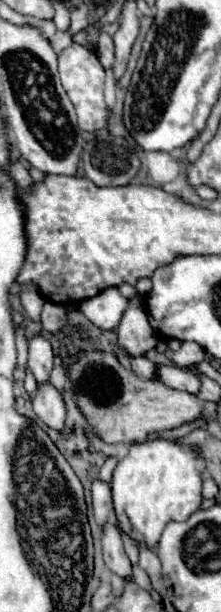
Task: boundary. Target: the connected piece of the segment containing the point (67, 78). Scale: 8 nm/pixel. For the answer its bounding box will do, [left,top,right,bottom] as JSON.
[58,43,108,131]

